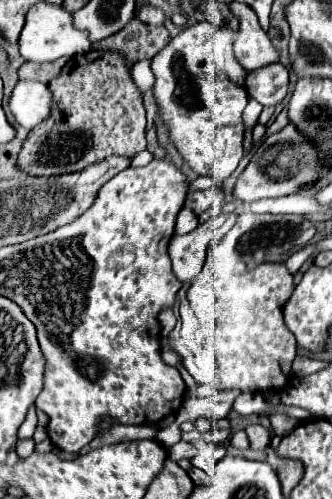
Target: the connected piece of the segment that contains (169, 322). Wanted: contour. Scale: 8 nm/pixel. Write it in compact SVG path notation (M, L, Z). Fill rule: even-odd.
M166 309L160 312L159 321L161 324L161 336L168 337L170 332L174 329L177 319L171 309Z

